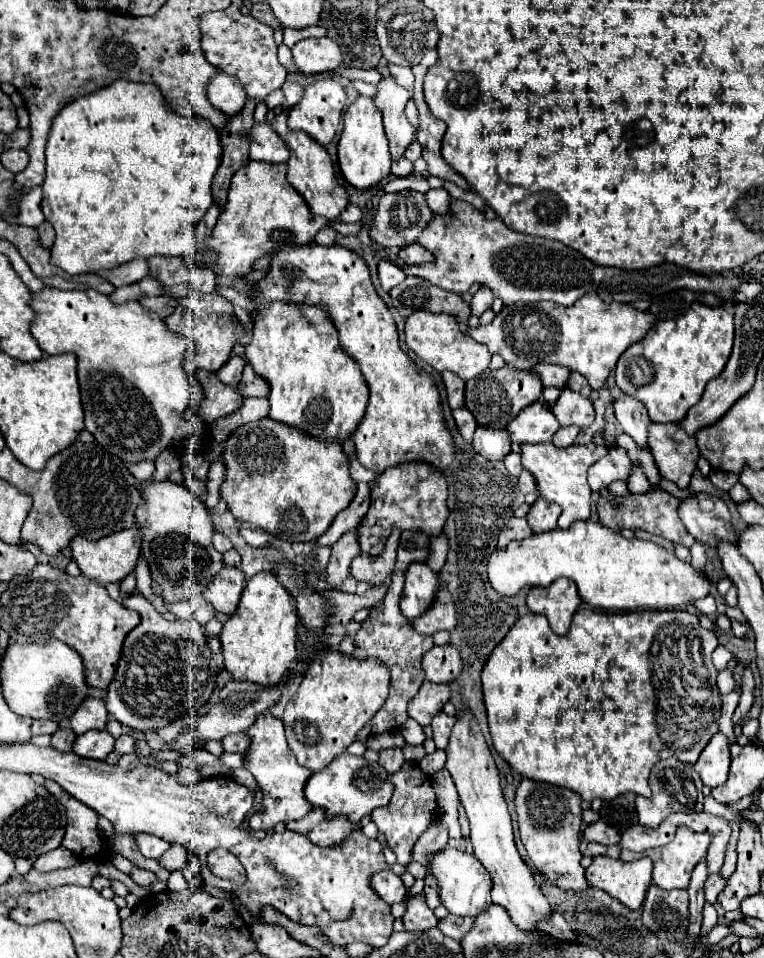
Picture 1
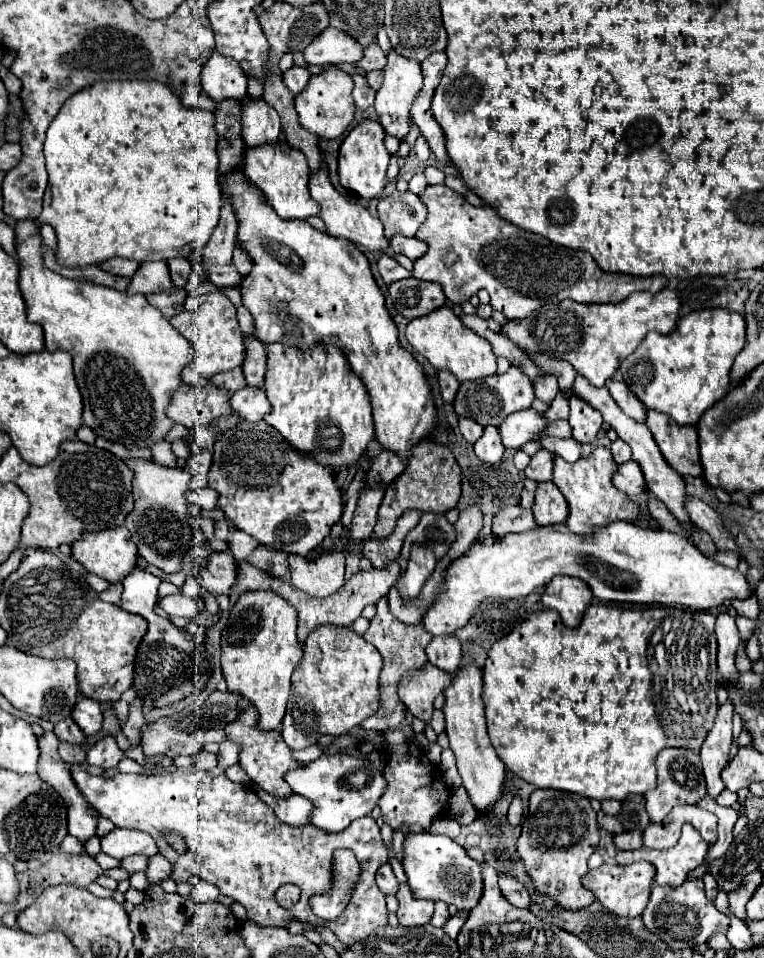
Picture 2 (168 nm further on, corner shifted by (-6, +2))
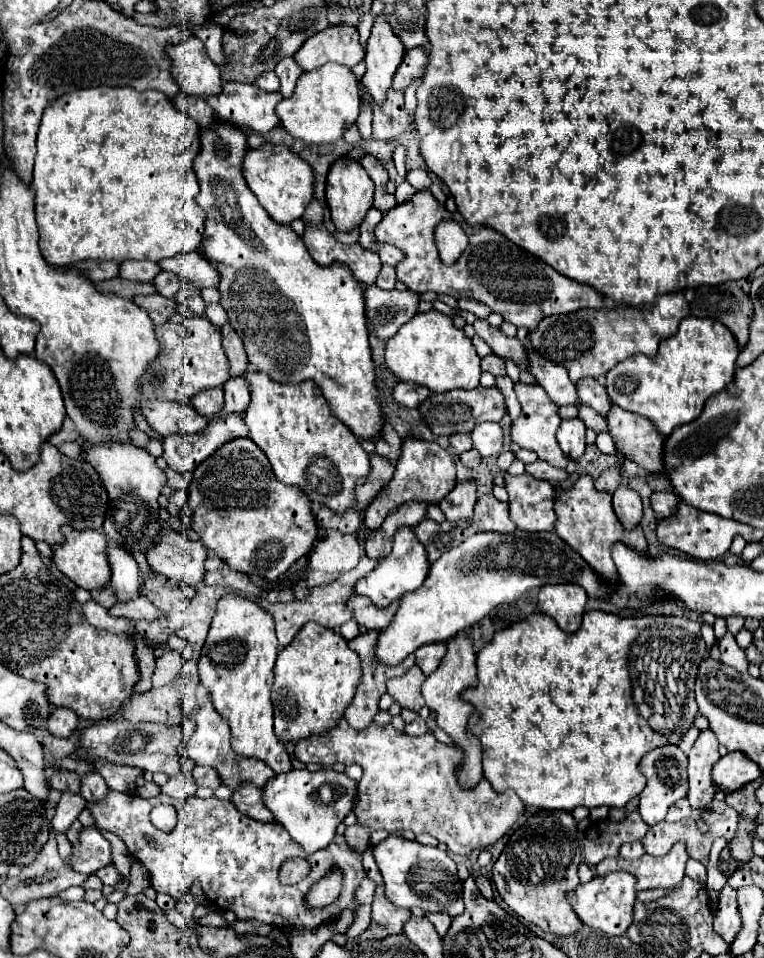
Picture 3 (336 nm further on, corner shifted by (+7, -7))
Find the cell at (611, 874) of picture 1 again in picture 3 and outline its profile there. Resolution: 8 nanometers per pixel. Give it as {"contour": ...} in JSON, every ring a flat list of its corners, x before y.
{"contour":[[625,871,607,873,603,877,593,877,589,883,579,885,567,897,569,905,577,913,583,925,601,929,607,935,625,935,633,919,633,903,635,903,635,877]]}

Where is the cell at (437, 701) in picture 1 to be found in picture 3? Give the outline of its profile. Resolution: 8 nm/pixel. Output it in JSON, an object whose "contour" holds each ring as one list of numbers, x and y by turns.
{"contour":[[413,665,403,677,395,677,387,681,387,693,401,705,413,711,419,711,425,705,425,699,421,695,421,685,425,681,425,675,417,665]]}

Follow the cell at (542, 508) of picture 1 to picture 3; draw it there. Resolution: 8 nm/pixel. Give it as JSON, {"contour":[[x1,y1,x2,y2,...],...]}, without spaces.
{"contour":[[505,473,505,489,509,493,509,513,513,523,523,531,555,529,555,487,549,481,535,479,529,473,513,477]]}

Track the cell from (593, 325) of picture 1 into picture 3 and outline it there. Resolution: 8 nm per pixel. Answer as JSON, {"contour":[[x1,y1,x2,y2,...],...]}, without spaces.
{"contour":[[683,293,661,295,659,303,649,305,649,309,625,307,619,309,581,309,569,315,553,315,539,323,529,335,529,343,543,357,565,365,573,383,585,377,599,377,613,369,623,359,645,353,653,357,657,353,659,341,677,333,679,321,687,315,689,305]]}

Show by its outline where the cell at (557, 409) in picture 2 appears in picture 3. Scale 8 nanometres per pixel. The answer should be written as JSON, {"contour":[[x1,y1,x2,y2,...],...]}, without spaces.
{"contour":[[519,383,519,385,515,385,515,393,521,403,521,415,511,423,511,439,515,443,519,443,519,447,535,451,539,455,539,459,551,463,553,467,567,467,569,457,565,457,565,453,561,453,559,443,555,439,557,427,561,423,557,403,553,403,551,397,547,397,547,393,545,393,545,389,541,389,541,385]]}

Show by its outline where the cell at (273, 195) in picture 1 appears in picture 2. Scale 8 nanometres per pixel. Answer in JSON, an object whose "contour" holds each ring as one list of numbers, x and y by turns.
{"contour":[[286,142,264,144,262,148,248,148,244,152,244,160,242,160,242,174,252,186,256,186,262,192,266,204,272,210,276,210,276,214,280,218,306,220,306,218,318,214,320,206,318,206,318,202,312,200,312,196,308,192,310,168,306,164,306,156,298,148,292,148]]}

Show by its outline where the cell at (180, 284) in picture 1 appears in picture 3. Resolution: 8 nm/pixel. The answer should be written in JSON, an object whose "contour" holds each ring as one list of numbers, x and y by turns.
{"contour":[[161,271,161,273,155,277,153,283,155,283,159,295,171,297,171,299,177,295,177,291,179,291,181,285,183,285,181,277,177,277,175,273,169,273,169,271]]}

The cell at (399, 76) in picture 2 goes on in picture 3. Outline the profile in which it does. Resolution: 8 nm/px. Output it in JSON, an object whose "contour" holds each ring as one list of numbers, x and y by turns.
{"contour":[[379,13,375,17,371,37,367,39,367,73,361,79,377,103,385,101,385,93,391,87,397,67,401,65,403,53,405,45,401,45,401,39,393,33,385,13]]}

